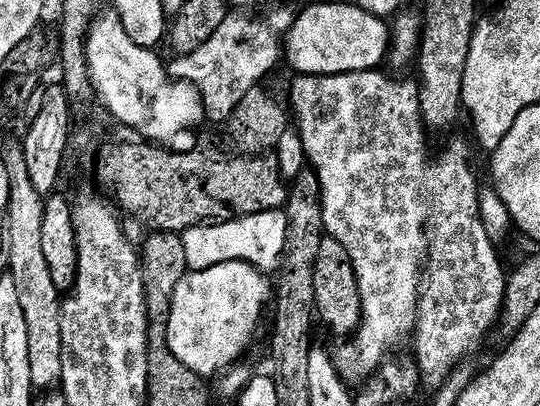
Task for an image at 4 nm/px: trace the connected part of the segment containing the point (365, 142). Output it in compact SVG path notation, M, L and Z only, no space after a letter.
M372 71L370 73L342 73L341 75L333 75L332 77L309 77L306 75L299 75L294 78L296 81L291 85L291 105L289 101L289 109L293 114L293 125L297 130L301 143L305 147L307 152L307 159L310 168L315 170L316 175L321 178L324 182L329 183L325 189L325 196L323 198L323 227L326 236L335 237L345 247L345 251L349 255L349 259L353 263L353 271L357 275L357 287L359 288L359 294L361 295L361 307L363 308L363 319L359 322L359 331L354 334L353 340L347 343L347 353L343 353L343 357L359 357L359 361L363 361L363 365L371 365L376 370L380 366L380 362L384 360L386 351L390 345L395 345L399 340L402 339L403 333L407 333L415 325L415 351L413 350L413 358L416 364L419 366L419 375L424 386L432 385L432 387L438 387L443 384L444 381L448 380L451 376L452 369L456 368L467 356L478 347L483 341L483 336L486 335L487 331L496 324L499 318L501 308L503 305L503 295L507 290L507 277L505 272L503 273L503 265L499 262L499 257L495 254L496 246L489 239L489 235L485 231L483 221L479 217L479 191L480 186L475 183L475 175L471 171L471 165L467 162L467 149L463 145L451 145L448 149L443 149L435 158L430 161L427 158L427 143L423 139L423 133L425 133L425 126L422 122L419 114L419 86L414 80L411 81L394 81L391 77L386 77L383 71Z

